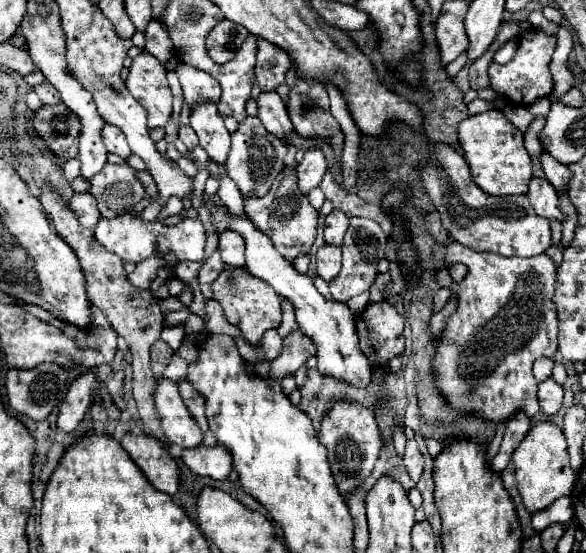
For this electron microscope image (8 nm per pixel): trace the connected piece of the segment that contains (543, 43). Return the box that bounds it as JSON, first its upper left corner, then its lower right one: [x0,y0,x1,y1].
[488,30,556,106]

